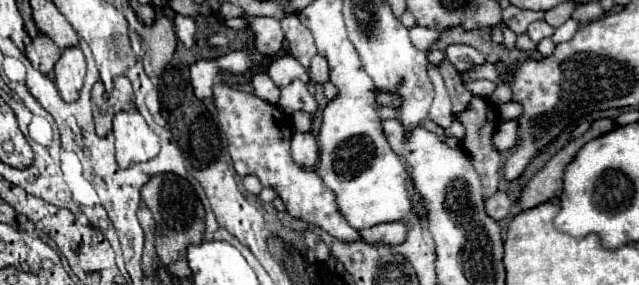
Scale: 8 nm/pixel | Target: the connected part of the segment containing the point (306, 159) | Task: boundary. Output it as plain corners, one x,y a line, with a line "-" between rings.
295,133
291,139
291,153
293,153
293,161
309,171
313,171
319,161
317,141
311,133

